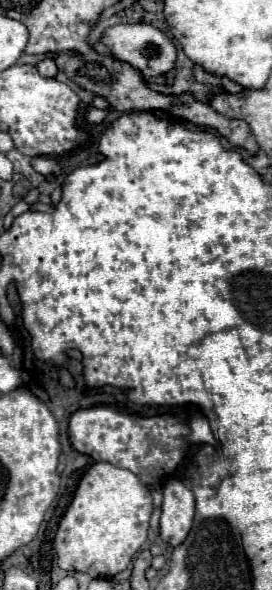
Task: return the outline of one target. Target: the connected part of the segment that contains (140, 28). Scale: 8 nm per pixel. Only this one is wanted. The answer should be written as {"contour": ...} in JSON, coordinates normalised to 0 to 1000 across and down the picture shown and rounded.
{"contour":[[[426,41],[426,44],[404,44],[382,51],[368,71],[390,75],[397,81],[412,71],[412,81],[404,81],[412,95],[426,102],[471,105],[485,115],[515,119],[529,125],[529,132],[610,125],[618,119],[640,115],[640,105],[647,105],[647,81],[640,81],[632,68],[596,51],[581,51],[551,41]]]}

